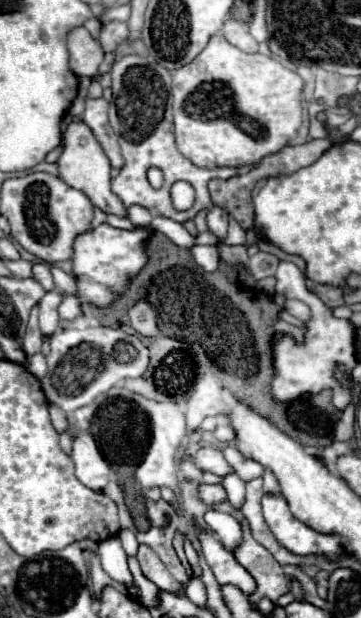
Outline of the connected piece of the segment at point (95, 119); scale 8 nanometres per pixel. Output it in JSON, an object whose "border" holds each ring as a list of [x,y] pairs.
{"border":[[[86,97],[86,111],[82,113],[82,121],[92,129],[94,137],[102,145],[112,167],[120,169],[124,165],[124,157],[120,153],[118,137],[114,135],[114,131],[110,129],[110,123],[108,123],[108,101],[102,97],[100,99]]]}

